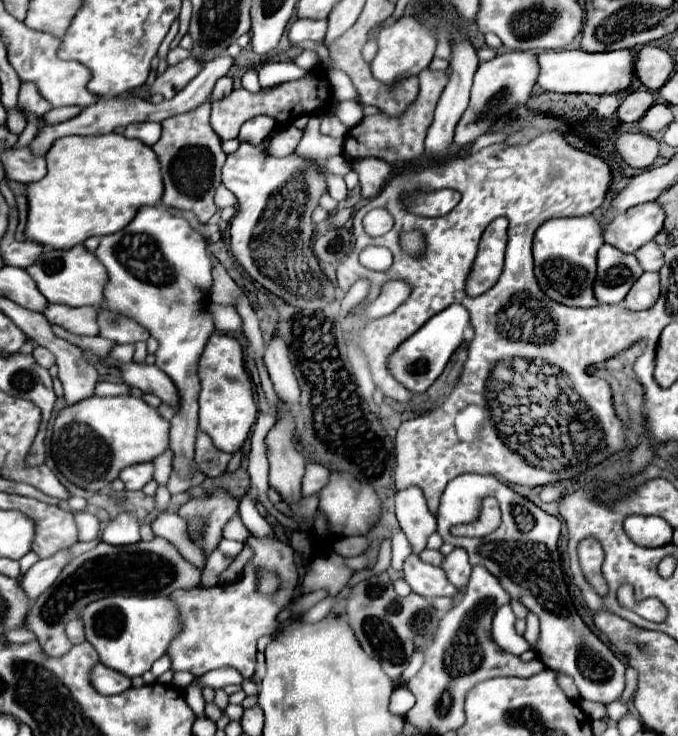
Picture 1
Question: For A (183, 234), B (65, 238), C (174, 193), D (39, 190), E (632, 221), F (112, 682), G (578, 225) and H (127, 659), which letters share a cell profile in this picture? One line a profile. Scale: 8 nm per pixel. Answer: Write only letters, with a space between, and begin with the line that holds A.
A
B D
C
E
F
G
H

